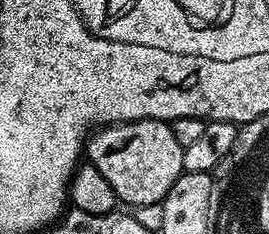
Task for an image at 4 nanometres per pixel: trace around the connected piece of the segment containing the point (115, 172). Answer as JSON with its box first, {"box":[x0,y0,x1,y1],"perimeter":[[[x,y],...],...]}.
{"box":[85,120,185,208],"perimeter":[[[137,120],[136,122],[116,122],[113,126],[104,126],[96,129],[94,133],[88,137],[85,143],[85,158],[90,165],[97,168],[97,172],[101,172],[101,176],[105,176],[105,180],[109,180],[109,188],[113,188],[116,199],[120,203],[123,202],[124,207],[134,208],[136,206],[144,206],[145,204],[160,204],[163,198],[169,192],[169,188],[173,188],[175,181],[185,172],[183,168],[183,146],[177,144],[177,136],[173,136],[173,128],[169,122],[158,122],[157,120]]]}

